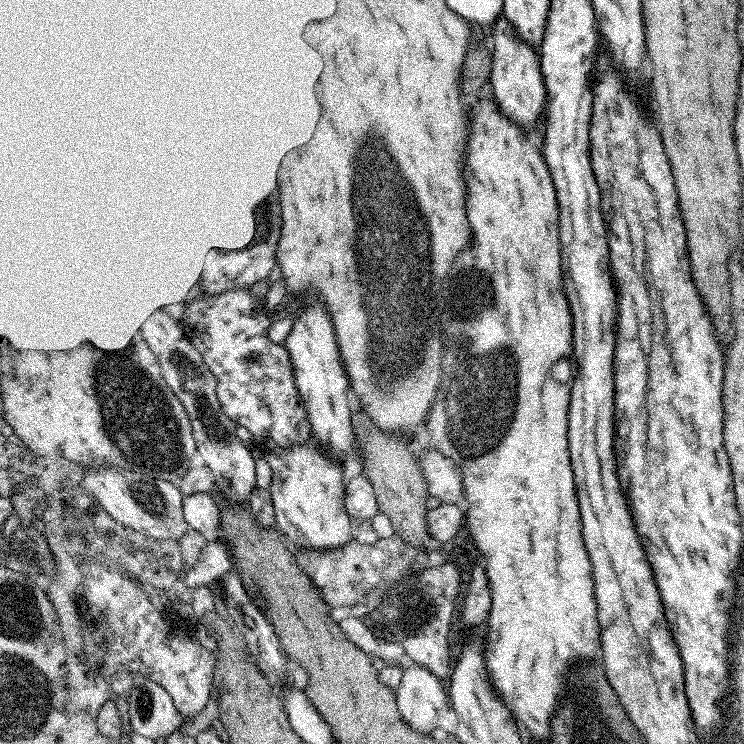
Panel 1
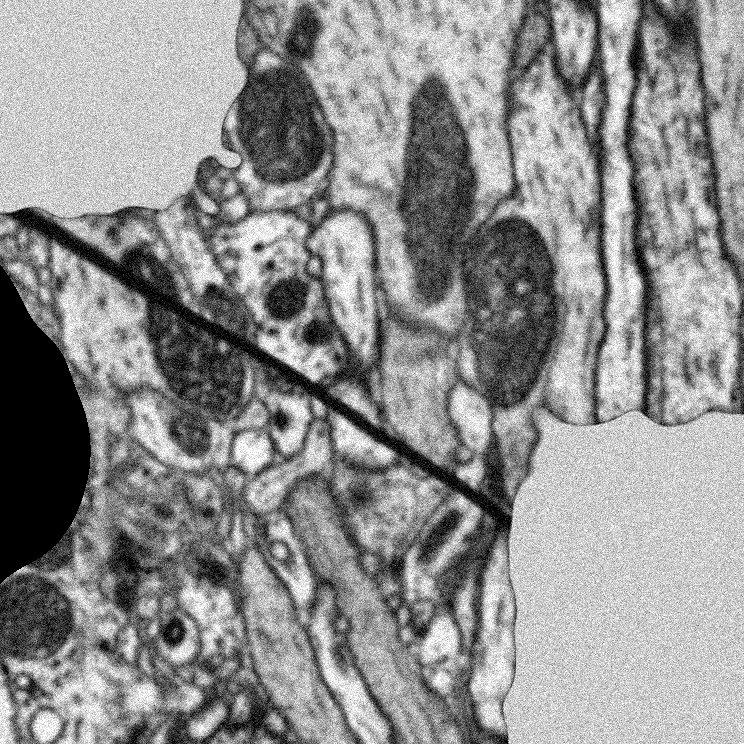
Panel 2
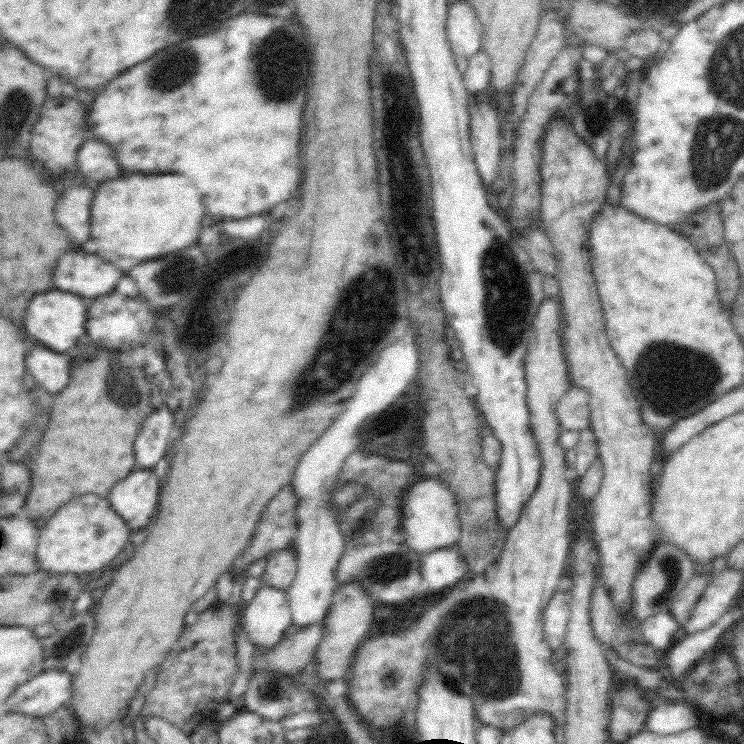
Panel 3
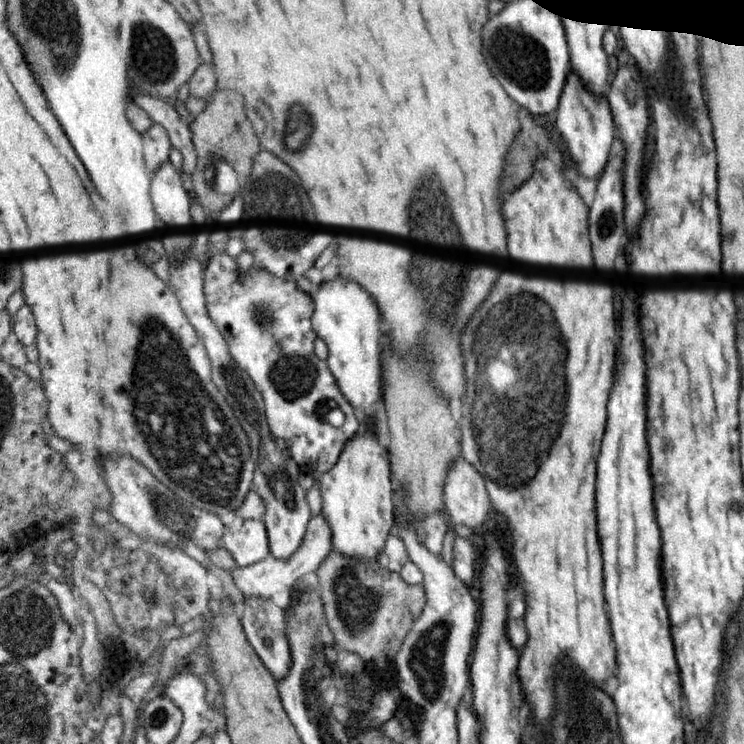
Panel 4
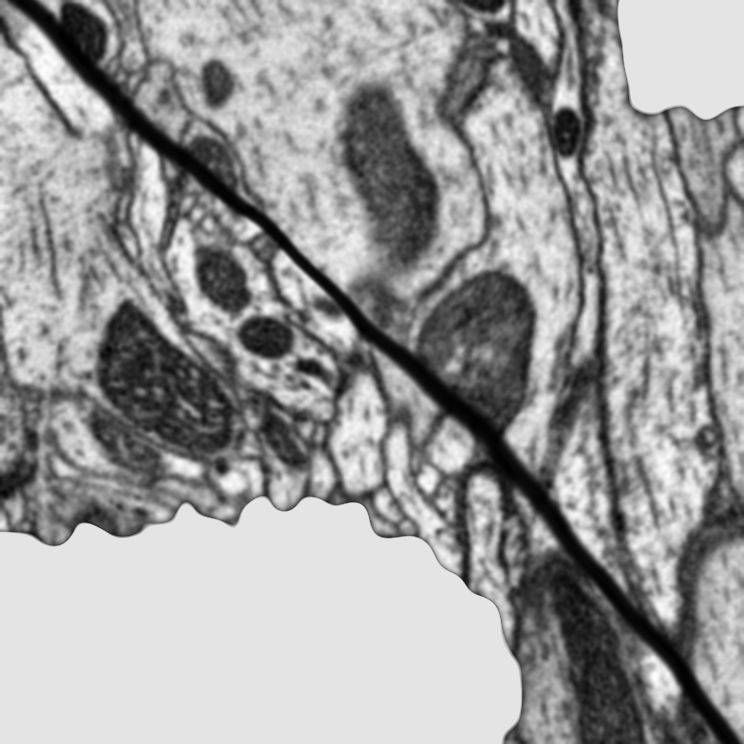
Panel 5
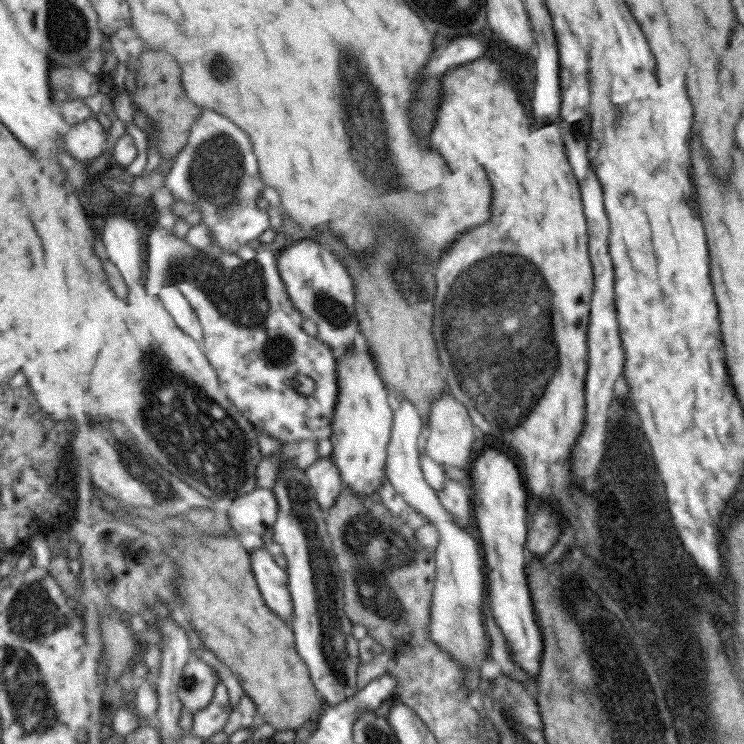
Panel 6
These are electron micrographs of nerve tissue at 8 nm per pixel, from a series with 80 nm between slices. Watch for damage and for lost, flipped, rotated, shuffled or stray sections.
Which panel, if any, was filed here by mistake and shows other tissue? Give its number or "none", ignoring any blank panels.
3

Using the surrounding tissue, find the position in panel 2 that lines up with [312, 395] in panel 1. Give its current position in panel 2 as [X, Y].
[344, 336]

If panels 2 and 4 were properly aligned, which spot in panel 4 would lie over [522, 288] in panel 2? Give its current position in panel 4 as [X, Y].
[528, 374]

